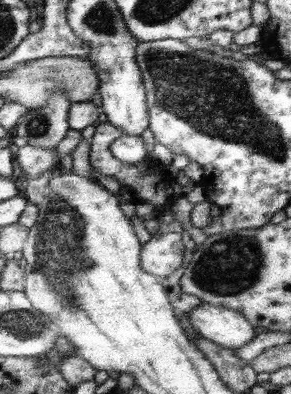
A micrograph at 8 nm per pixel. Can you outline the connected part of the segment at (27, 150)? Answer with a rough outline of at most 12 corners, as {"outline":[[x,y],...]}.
{"outline":[[19,147],[16,163],[30,180],[59,164],[55,147]]}

